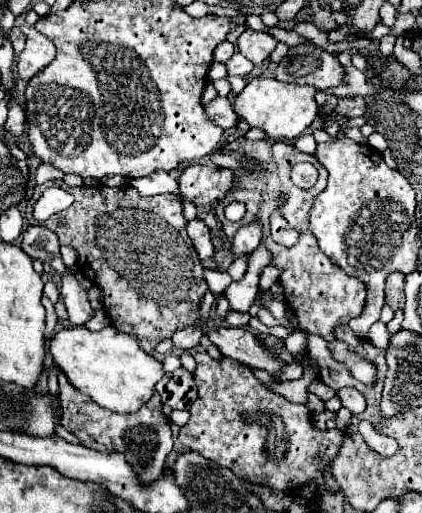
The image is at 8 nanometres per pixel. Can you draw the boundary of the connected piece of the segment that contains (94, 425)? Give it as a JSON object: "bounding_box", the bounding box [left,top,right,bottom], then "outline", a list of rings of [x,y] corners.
{"bounding_box":[59,372,173,482],"outline":[[[59,372],[59,402],[63,410],[63,428],[73,432],[83,446],[101,452],[123,452],[129,462],[137,466],[145,482],[149,482],[149,478],[157,478],[157,474],[165,468],[165,458],[173,448],[173,438],[169,420],[161,412],[163,404],[159,394],[155,394],[145,406],[141,406],[133,414],[117,414],[101,408],[89,396],[81,394],[77,388],[73,388],[73,384],[69,384],[65,374]]]}

